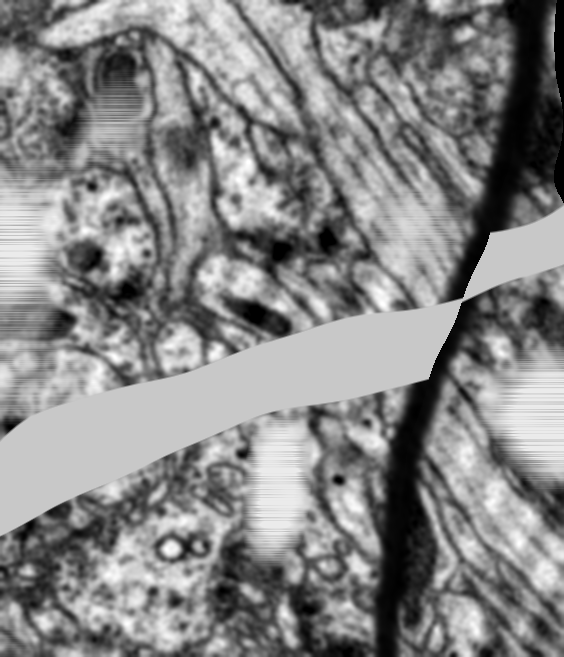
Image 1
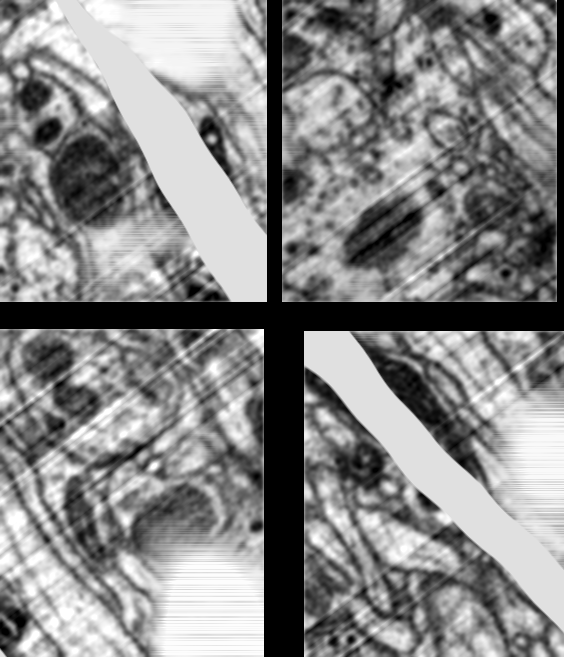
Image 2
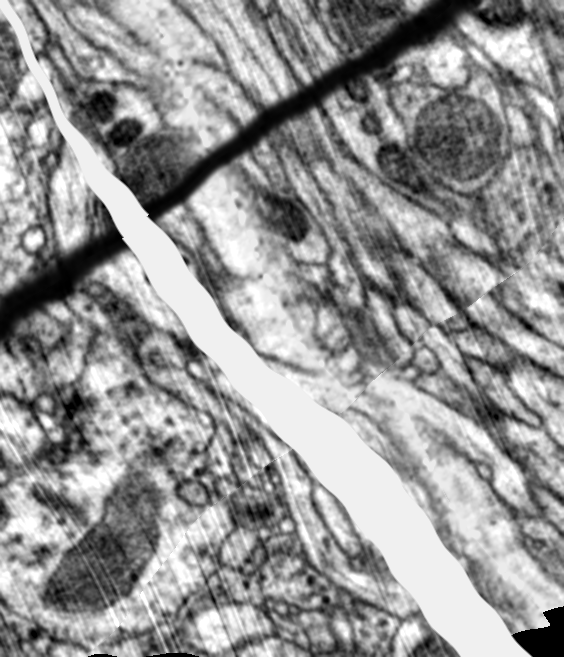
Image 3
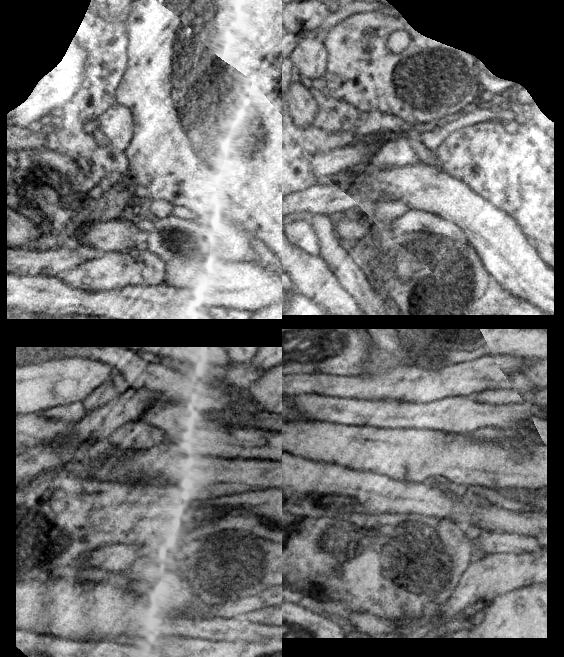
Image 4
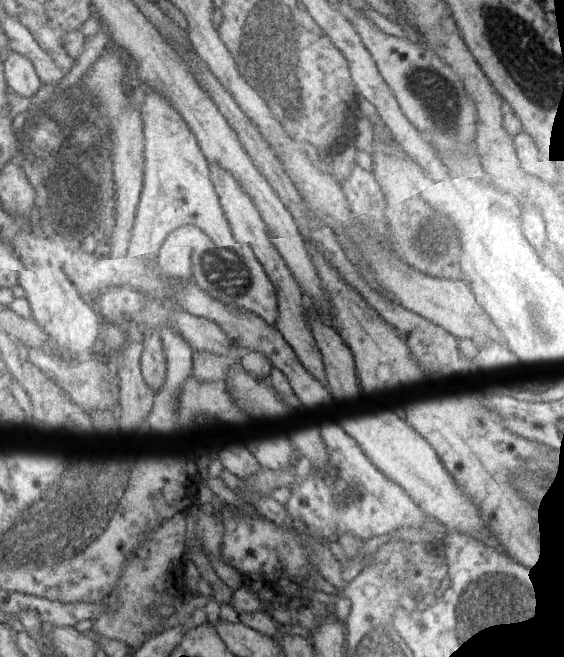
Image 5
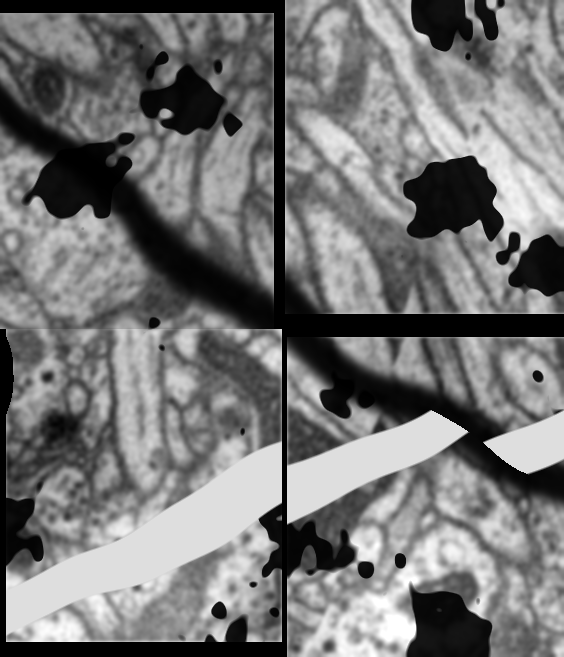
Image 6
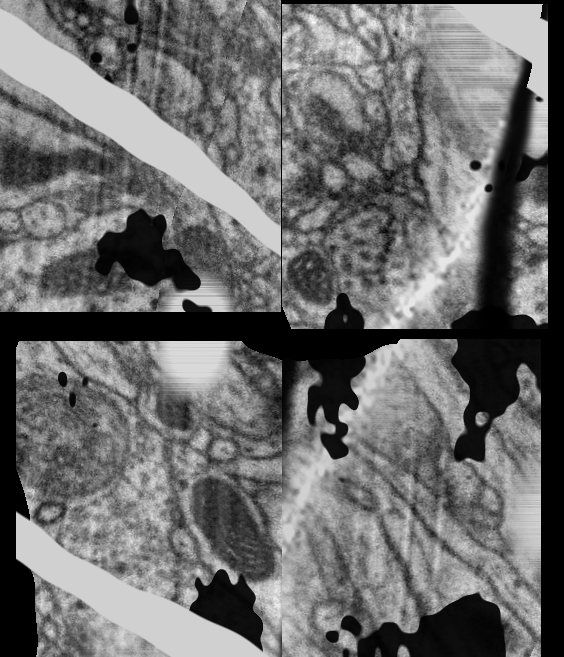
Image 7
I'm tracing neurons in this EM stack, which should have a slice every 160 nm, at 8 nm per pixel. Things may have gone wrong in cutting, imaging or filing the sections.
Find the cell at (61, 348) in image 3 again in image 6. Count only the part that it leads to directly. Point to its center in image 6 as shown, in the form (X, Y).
(108, 476)

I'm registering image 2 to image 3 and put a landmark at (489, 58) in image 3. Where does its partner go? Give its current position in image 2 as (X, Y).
(227, 447)

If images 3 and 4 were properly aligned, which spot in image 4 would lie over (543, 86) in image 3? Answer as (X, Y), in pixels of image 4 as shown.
(202, 648)

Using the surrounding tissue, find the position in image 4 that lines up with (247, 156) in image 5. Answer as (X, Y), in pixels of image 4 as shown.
(355, 465)

